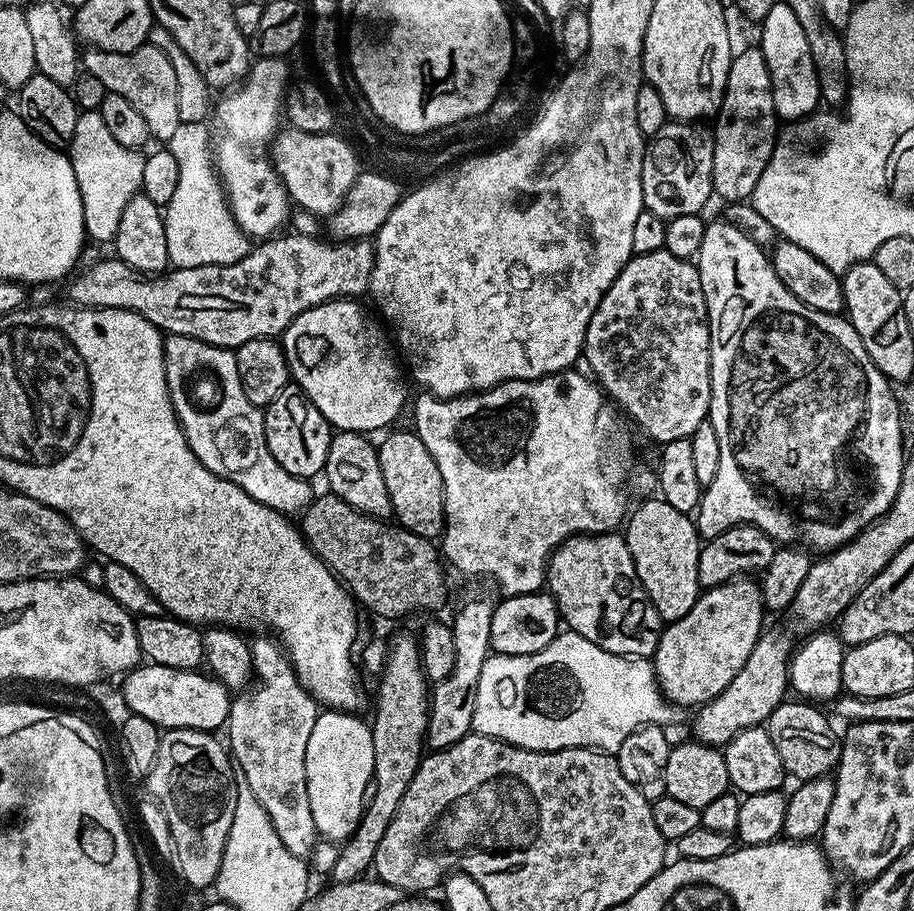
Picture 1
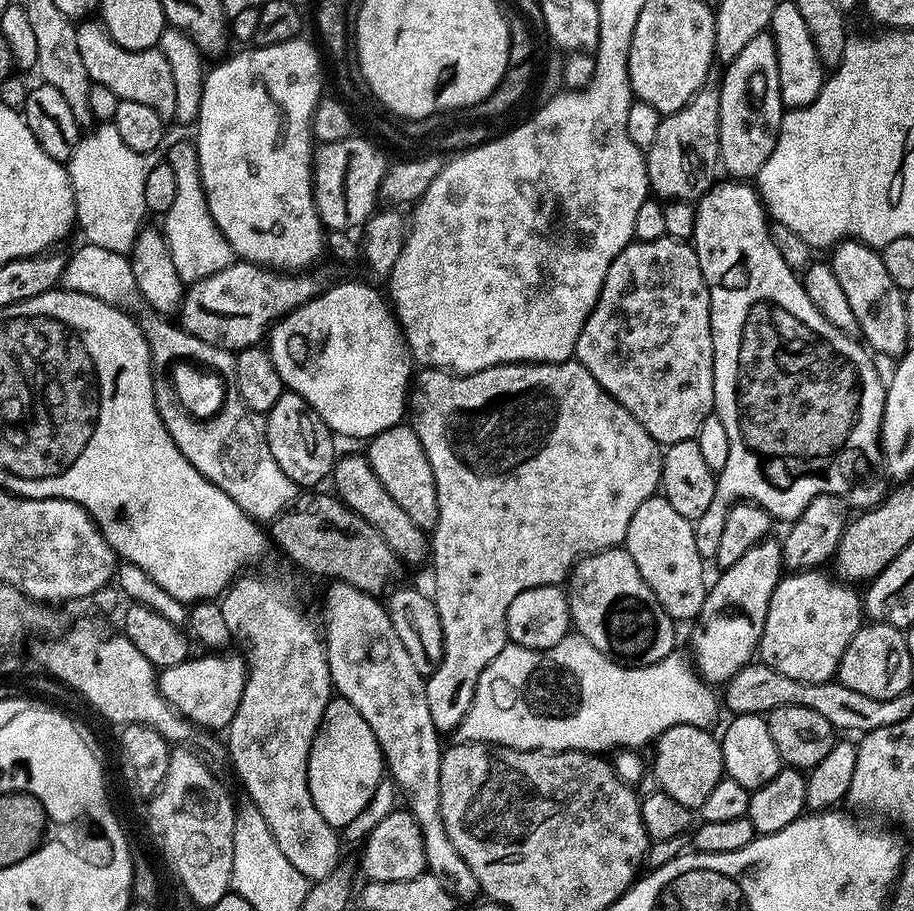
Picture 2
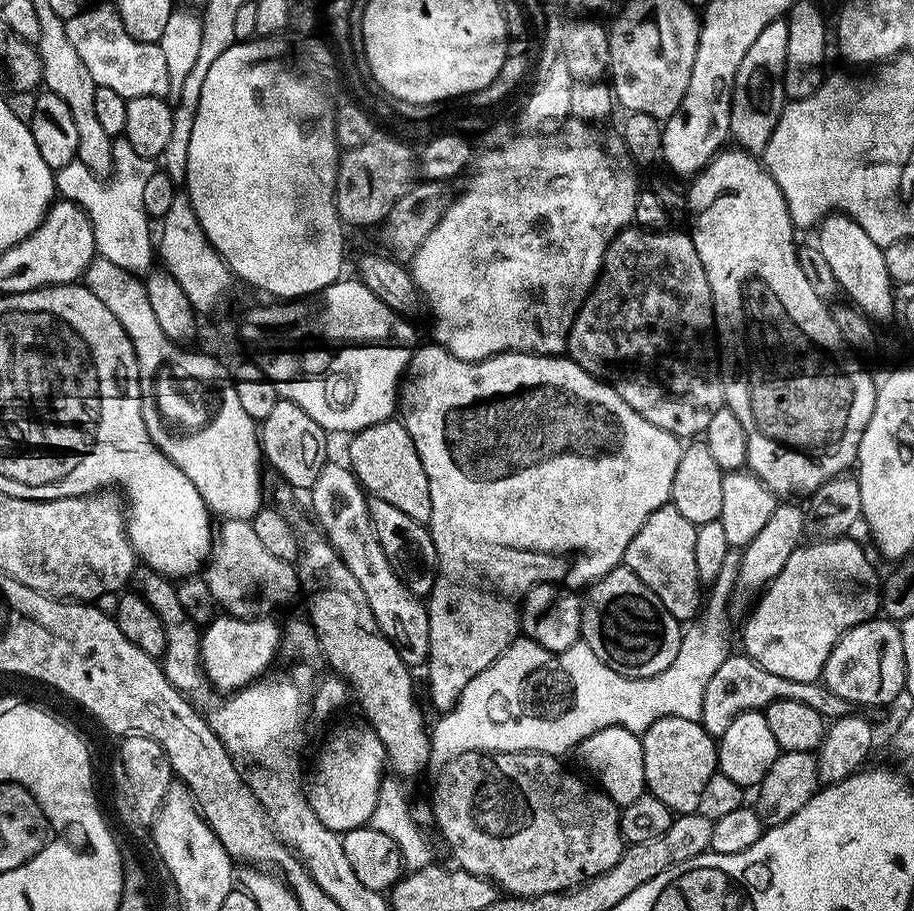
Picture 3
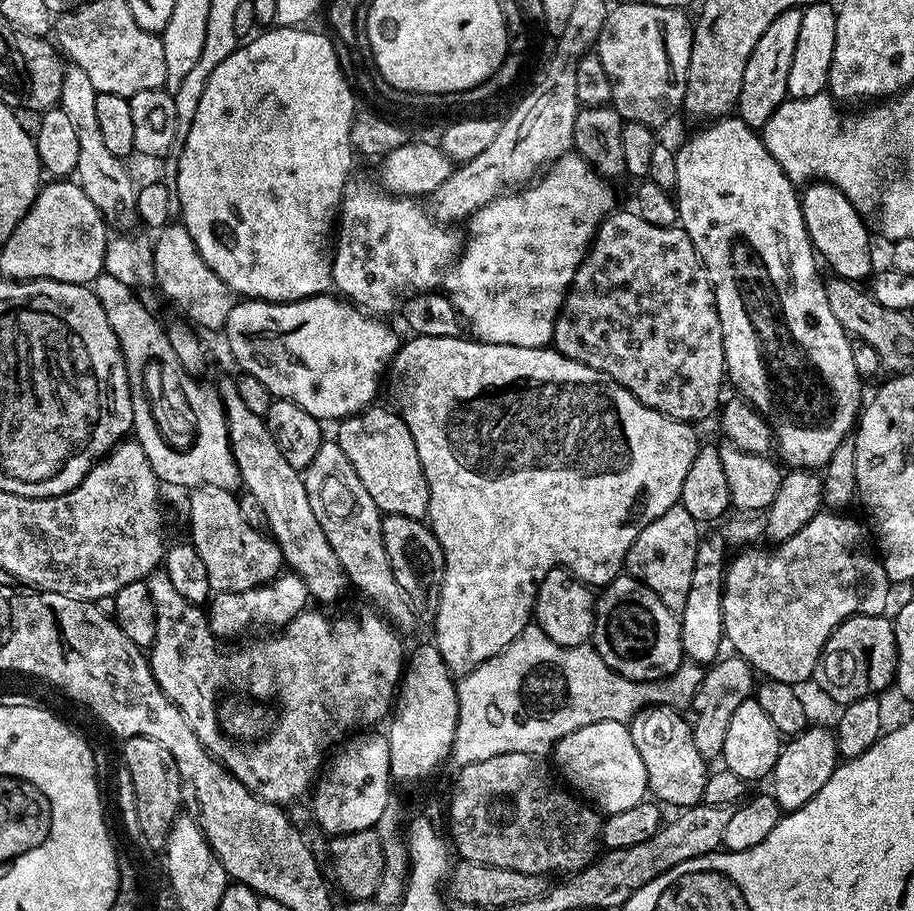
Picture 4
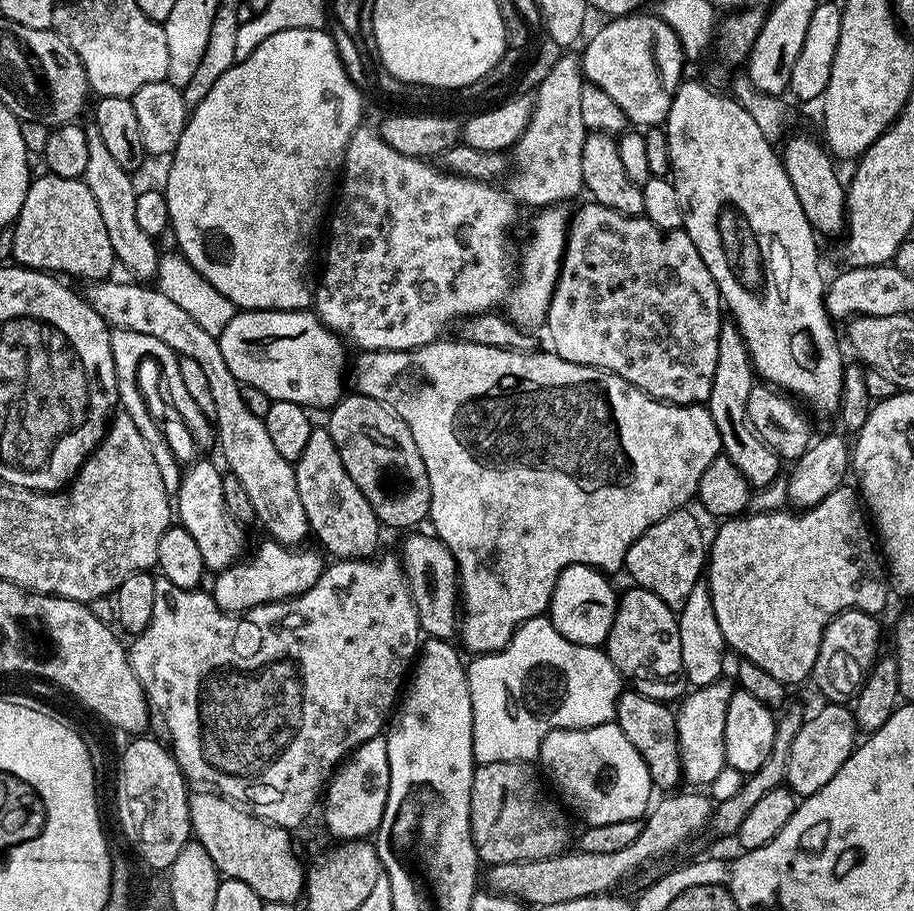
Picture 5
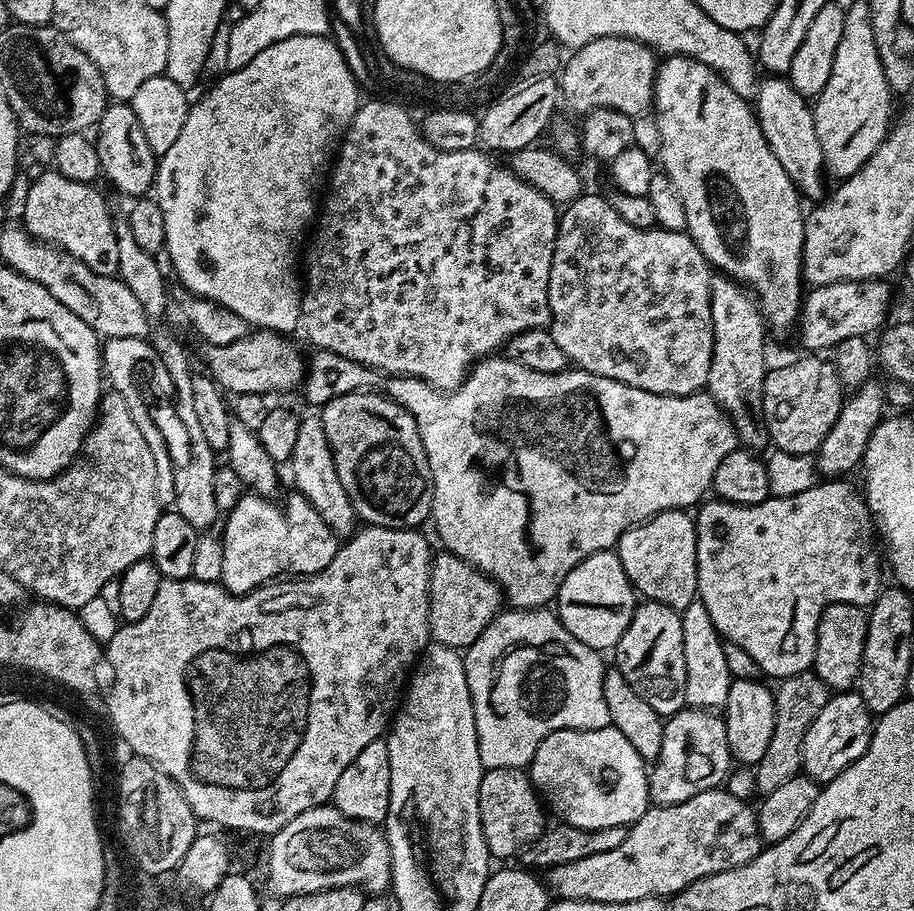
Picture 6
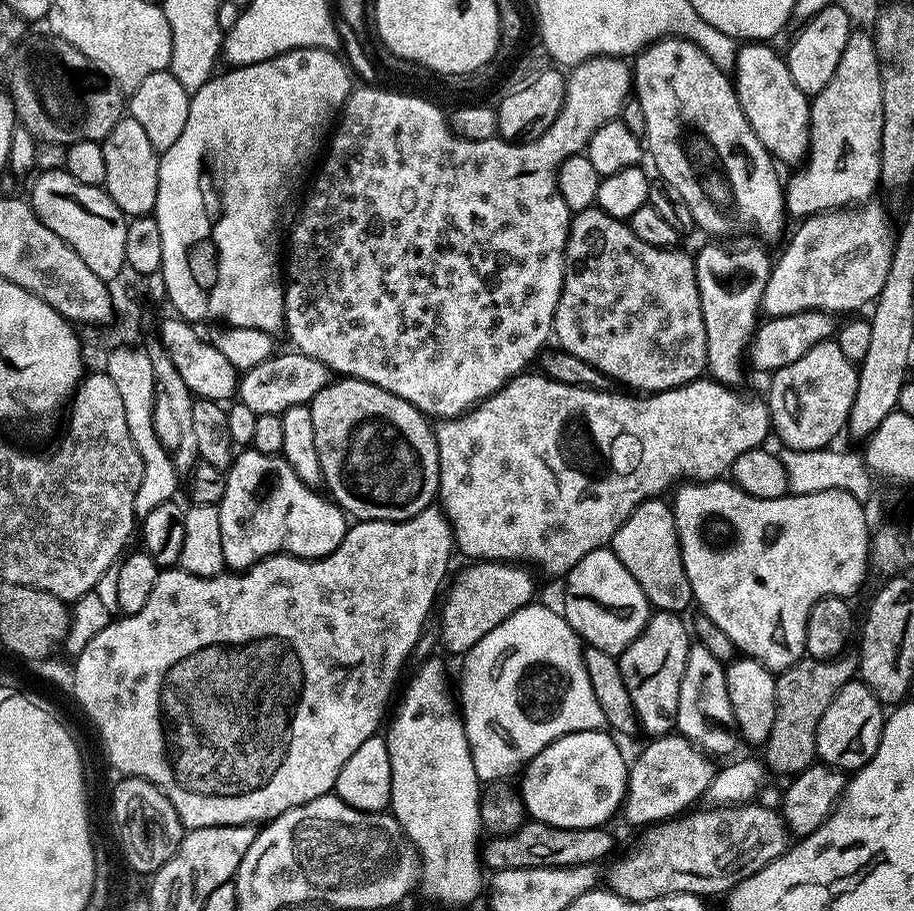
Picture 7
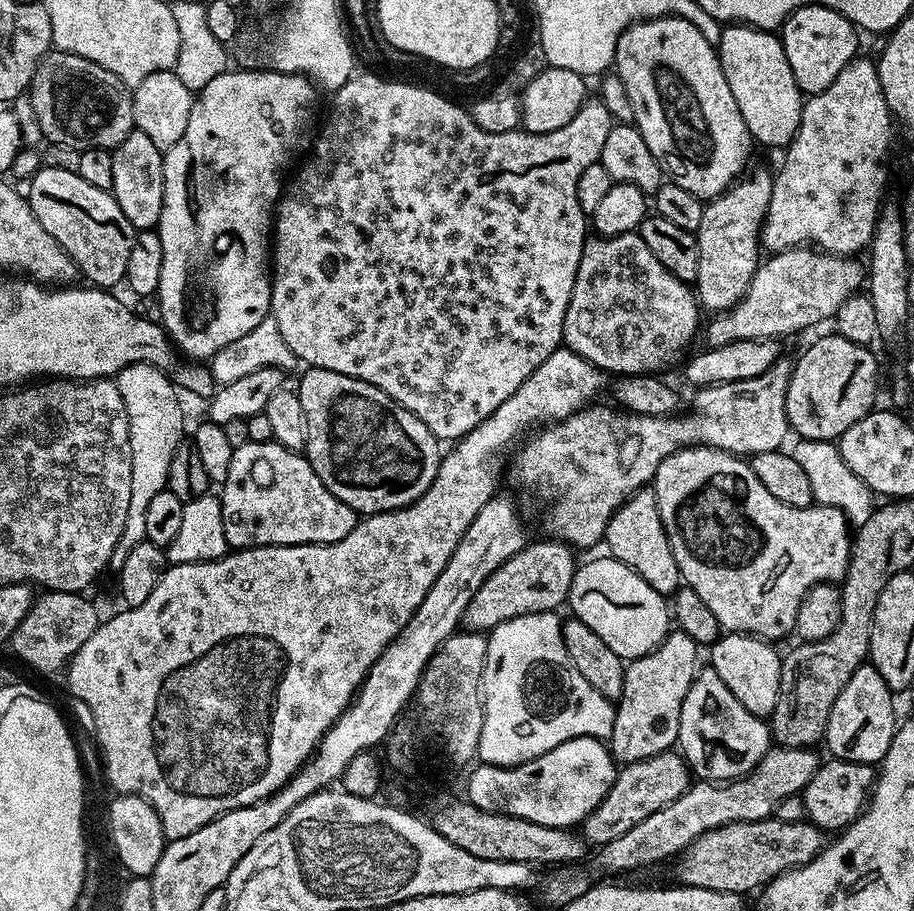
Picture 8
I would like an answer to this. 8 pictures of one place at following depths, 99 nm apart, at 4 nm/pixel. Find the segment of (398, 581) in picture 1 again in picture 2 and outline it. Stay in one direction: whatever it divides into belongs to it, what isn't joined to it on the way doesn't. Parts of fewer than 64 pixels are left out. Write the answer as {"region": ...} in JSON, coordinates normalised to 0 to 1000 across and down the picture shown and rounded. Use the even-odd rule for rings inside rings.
{"region":[[[354,538],[329,543],[314,562],[296,572],[296,596],[311,605],[317,618],[341,632],[356,632],[359,639],[382,641],[397,650],[416,652],[440,627],[438,615],[405,573],[383,561],[367,543],[358,544],[350,539]]]}

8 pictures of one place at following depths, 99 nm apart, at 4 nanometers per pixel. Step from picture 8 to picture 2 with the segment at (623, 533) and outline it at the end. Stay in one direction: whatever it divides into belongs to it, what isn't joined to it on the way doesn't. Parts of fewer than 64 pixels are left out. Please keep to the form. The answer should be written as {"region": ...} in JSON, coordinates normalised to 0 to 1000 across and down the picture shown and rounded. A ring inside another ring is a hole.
{"region":[[[719,542],[707,547],[707,551],[694,560],[682,595],[689,613],[694,613],[694,621],[698,621],[698,630],[702,630],[716,656],[720,656],[724,670],[729,670],[737,683],[760,682],[775,655],[772,637],[770,641],[772,616],[764,608],[757,577],[758,572],[746,569],[725,542]]]}

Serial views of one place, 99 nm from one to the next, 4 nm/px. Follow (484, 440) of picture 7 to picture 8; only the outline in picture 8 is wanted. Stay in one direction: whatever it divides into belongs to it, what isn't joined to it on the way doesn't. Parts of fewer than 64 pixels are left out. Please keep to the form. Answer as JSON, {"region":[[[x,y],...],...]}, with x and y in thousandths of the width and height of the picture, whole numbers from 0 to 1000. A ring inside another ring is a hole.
{"region":[[[854,393],[847,397],[847,402],[842,402],[842,406],[838,406],[834,411],[829,411],[825,415],[816,415],[807,419],[794,419],[793,422],[772,422],[760,427],[761,436],[757,439],[757,452],[747,454],[729,456],[729,457],[711,457],[711,456],[693,456],[683,450],[670,448],[652,448],[653,446],[640,446],[633,452],[629,452],[626,457],[621,457],[617,461],[609,461],[601,464],[598,468],[592,469],[588,479],[582,479],[569,492],[569,497],[565,501],[565,506],[560,509],[560,518],[565,521],[565,527],[573,536],[583,536],[589,543],[595,549],[601,549],[600,559],[595,562],[595,580],[601,589],[613,594],[614,597],[625,599],[627,603],[648,602],[653,596],[660,594],[661,583],[667,573],[667,569],[674,563],[684,551],[689,548],[694,541],[706,533],[712,532],[718,526],[718,517],[720,512],[733,498],[737,498],[743,492],[755,492],[758,490],[769,490],[771,492],[784,492],[791,496],[799,496],[803,501],[825,502],[830,496],[848,496],[859,491],[858,482],[864,479],[862,469],[862,460],[860,459],[860,428],[864,419],[864,411],[867,409],[868,396],[861,393]]]}

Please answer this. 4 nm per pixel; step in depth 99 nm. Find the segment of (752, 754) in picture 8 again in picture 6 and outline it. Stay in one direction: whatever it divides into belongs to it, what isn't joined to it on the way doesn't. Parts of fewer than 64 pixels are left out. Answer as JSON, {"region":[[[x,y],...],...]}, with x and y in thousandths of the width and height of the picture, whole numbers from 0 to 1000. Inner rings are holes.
{"region":[[[764,656],[744,673],[746,683],[746,718],[751,722],[751,774],[771,779],[791,778],[801,752],[794,735],[793,704],[777,678],[777,670]]]}

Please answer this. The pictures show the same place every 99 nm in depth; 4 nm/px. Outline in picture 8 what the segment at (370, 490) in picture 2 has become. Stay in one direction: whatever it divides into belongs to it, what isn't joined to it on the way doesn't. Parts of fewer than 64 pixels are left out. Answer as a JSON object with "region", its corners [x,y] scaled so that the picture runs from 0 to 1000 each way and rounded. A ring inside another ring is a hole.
{"region":[[[603,591],[594,592],[588,597],[574,596],[573,602],[567,604],[567,608],[562,608],[554,617],[549,617],[549,621],[545,621],[545,626],[540,626],[540,630],[536,630],[536,634],[532,634],[532,639],[527,639],[523,652],[519,652],[519,656],[514,656],[514,665],[510,665],[508,671],[505,685],[509,690],[530,696],[545,688],[549,683],[558,683],[558,678],[603,672],[612,668],[613,662],[616,664],[620,660],[621,649],[632,622],[632,615],[626,611],[628,606],[623,598],[614,597],[613,594]]]}

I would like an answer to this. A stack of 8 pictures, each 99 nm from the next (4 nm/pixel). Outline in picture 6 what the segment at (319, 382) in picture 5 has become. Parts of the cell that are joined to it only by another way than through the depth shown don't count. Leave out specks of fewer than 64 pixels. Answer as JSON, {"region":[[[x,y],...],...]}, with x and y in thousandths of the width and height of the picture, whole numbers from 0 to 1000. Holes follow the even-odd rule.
{"region":[[[272,363],[260,375],[252,375],[252,380],[229,381],[226,407],[249,432],[315,430],[323,422],[325,425],[335,412],[334,392],[328,392],[327,384],[315,373],[318,372],[305,364]]]}

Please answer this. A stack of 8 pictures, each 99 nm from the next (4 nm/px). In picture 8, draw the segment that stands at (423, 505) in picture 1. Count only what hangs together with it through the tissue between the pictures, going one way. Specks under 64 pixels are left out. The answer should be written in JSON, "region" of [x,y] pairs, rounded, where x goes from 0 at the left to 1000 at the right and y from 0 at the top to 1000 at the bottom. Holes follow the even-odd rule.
{"region":[[[338,403],[336,407],[326,423],[337,469],[335,499],[354,532],[392,564],[435,560],[462,547],[475,529],[484,504],[484,487],[476,476],[405,419],[356,404]]]}

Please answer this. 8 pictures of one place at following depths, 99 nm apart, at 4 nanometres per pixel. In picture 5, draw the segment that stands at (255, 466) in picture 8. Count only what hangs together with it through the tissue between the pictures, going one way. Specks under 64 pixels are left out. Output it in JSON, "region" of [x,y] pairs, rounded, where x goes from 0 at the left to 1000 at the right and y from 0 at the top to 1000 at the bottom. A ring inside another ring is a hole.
{"region":[[[289,591],[277,604],[276,611],[274,606],[270,613],[264,613],[247,626],[235,629],[235,641],[230,649],[234,661],[245,672],[267,674],[283,663],[315,659],[319,654],[338,650],[344,639],[348,639],[348,634],[354,629],[357,615],[349,605],[346,607],[337,600],[305,597],[303,593]]]}

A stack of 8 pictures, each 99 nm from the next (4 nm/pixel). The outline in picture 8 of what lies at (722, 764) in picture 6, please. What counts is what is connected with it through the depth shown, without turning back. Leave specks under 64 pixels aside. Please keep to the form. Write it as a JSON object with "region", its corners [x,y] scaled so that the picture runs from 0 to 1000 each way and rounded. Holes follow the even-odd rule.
{"region":[[[740,823],[682,840],[675,846],[674,856],[667,863],[663,876],[659,876],[659,880],[654,880],[651,889],[638,900],[637,917],[640,923],[648,929],[672,924],[672,920],[685,915],[689,907],[698,907],[702,898],[711,898],[711,894],[733,885],[737,876],[742,876],[753,866],[754,859],[755,844],[748,838],[748,831]]]}

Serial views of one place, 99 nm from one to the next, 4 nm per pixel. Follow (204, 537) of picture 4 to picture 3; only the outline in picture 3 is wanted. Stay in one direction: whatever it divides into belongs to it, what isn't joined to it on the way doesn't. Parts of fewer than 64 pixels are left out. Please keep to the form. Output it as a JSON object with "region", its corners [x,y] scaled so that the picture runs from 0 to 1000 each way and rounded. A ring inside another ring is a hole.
{"region":[[[245,571],[240,576],[232,595],[232,606],[225,616],[225,636],[230,652],[234,652],[237,664],[251,676],[275,678],[296,673],[296,667],[306,667],[324,654],[329,644],[328,634],[318,618],[291,605],[289,597],[278,587],[278,577],[270,571]]]}

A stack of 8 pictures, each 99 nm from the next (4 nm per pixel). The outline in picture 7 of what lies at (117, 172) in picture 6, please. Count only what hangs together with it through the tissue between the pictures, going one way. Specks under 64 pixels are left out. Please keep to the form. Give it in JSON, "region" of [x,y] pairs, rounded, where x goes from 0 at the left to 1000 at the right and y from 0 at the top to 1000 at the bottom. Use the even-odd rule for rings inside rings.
{"region":[[[137,126],[112,157],[112,170],[116,173],[116,200],[112,204],[114,210],[136,232],[137,237],[143,239],[163,236],[170,229],[173,217],[175,171],[171,162],[164,160],[160,143],[155,143],[155,137],[147,134],[144,127]]]}

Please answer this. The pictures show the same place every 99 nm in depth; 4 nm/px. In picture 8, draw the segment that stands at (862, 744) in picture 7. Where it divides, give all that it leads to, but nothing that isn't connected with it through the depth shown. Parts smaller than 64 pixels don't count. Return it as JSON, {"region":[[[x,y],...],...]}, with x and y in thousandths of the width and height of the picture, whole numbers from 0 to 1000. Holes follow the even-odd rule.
{"region":[[[946,727],[930,740],[930,749],[921,753],[921,762],[912,771],[912,779],[908,779],[906,796],[902,802],[900,816],[916,834],[929,834],[940,839],[962,840],[969,823],[974,823],[974,814],[982,798],[980,777],[976,774],[978,761],[969,753],[965,740],[953,729]]]}

